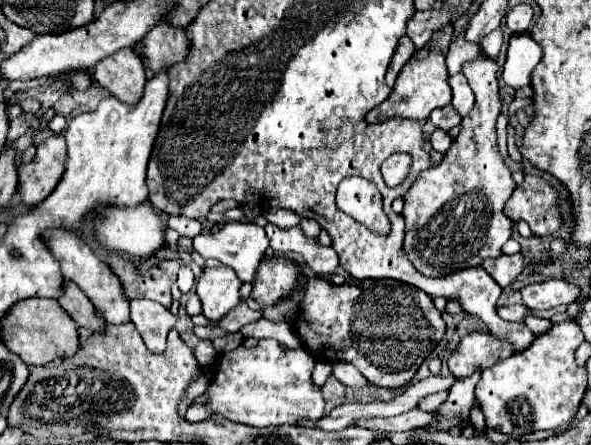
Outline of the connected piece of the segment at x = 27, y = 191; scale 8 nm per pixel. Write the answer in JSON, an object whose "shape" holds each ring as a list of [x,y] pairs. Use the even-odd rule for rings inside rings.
{"shape":[[[55,134],[37,146],[37,156],[19,168],[19,192],[23,204],[35,206],[55,190],[65,172],[65,160],[67,144],[61,134]]]}

